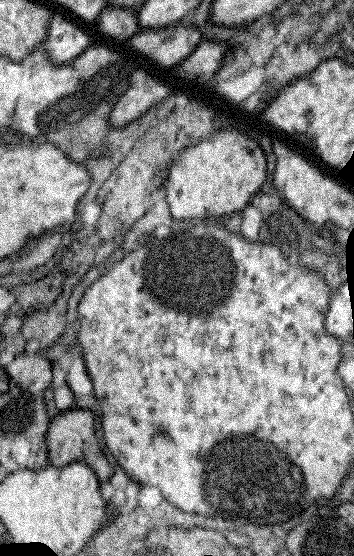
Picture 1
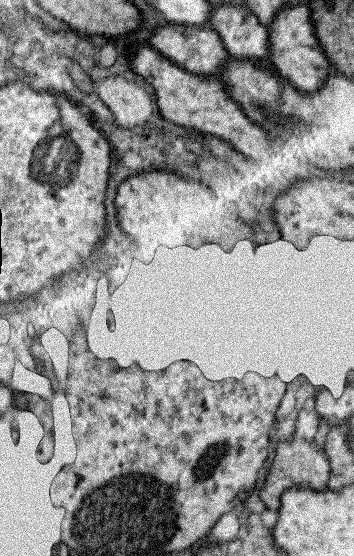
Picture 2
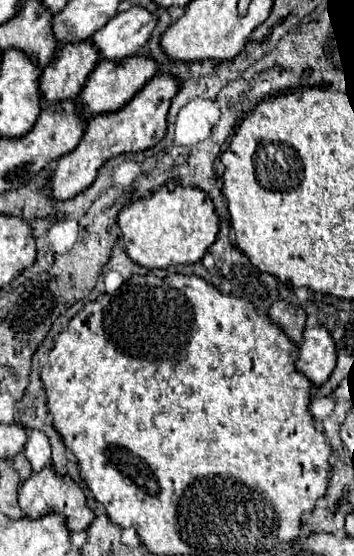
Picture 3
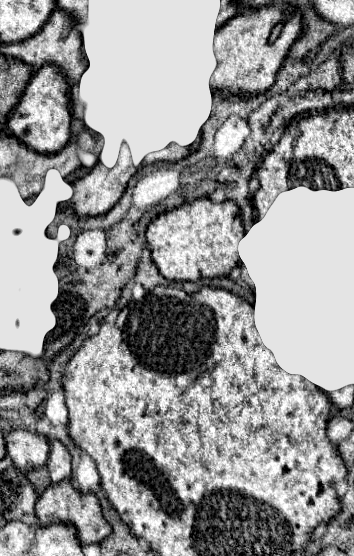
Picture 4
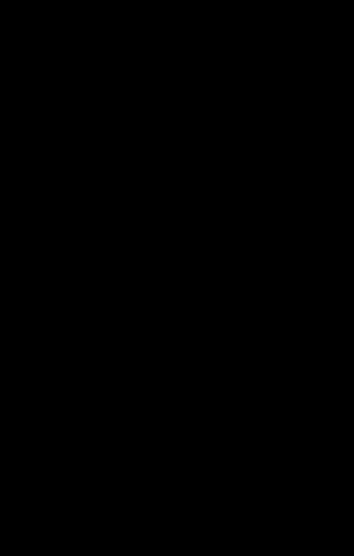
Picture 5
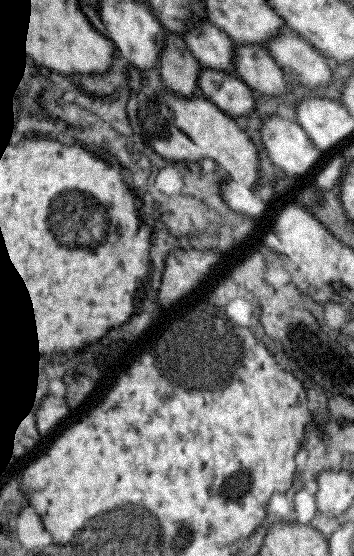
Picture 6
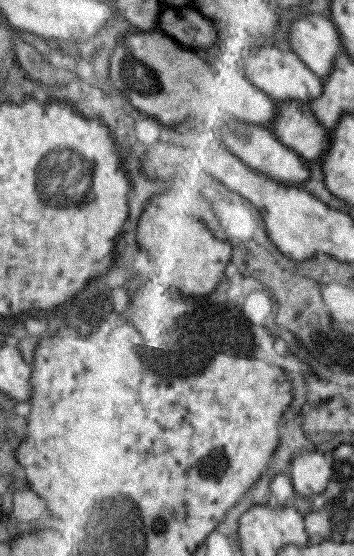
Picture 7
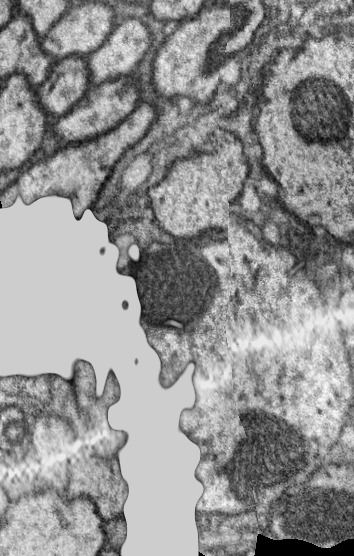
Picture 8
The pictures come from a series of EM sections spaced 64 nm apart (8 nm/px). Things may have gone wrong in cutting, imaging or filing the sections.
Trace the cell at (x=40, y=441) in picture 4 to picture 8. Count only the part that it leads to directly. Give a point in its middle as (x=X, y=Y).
(x=52, y=440)

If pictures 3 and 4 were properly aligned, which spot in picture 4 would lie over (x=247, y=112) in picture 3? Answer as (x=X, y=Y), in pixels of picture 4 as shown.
(x=285, y=129)

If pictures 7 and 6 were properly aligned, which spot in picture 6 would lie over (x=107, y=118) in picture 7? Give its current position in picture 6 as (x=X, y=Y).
(x=130, y=165)

